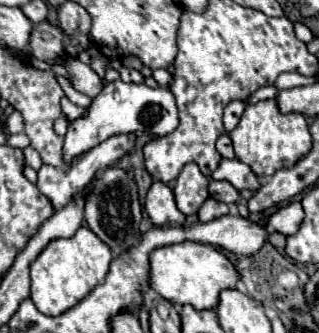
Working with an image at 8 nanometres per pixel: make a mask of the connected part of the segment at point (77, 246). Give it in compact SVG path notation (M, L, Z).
M81 226L73 238L51 240L41 254L31 262L31 300L39 312L47 316L59 316L83 300L97 284L105 282L109 264L113 260L111 250L87 228Z

